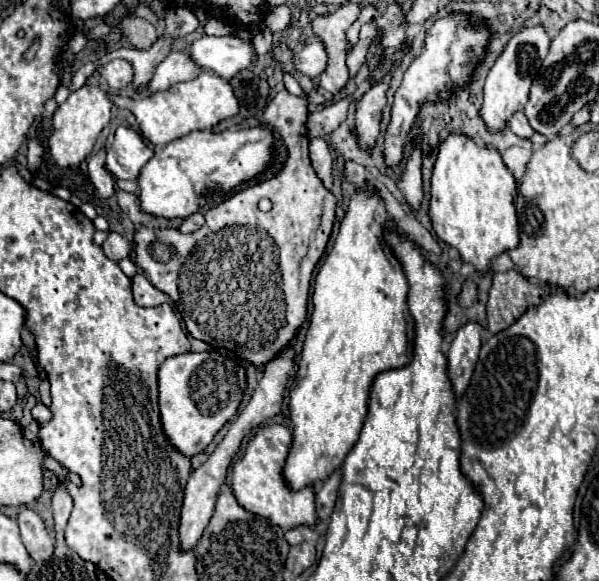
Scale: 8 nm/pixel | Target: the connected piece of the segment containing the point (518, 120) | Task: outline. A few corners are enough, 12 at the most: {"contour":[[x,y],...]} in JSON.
{"contour":[[515,113],[509,121],[521,139],[531,139],[535,133],[523,113]]}

